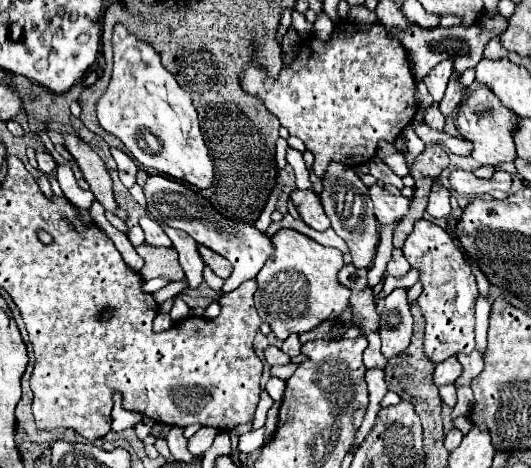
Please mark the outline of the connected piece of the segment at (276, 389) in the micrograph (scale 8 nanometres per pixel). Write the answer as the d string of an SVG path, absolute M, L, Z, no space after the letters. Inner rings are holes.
M270 378L265 386L274 401L281 401L284 396L286 382L279 378Z

